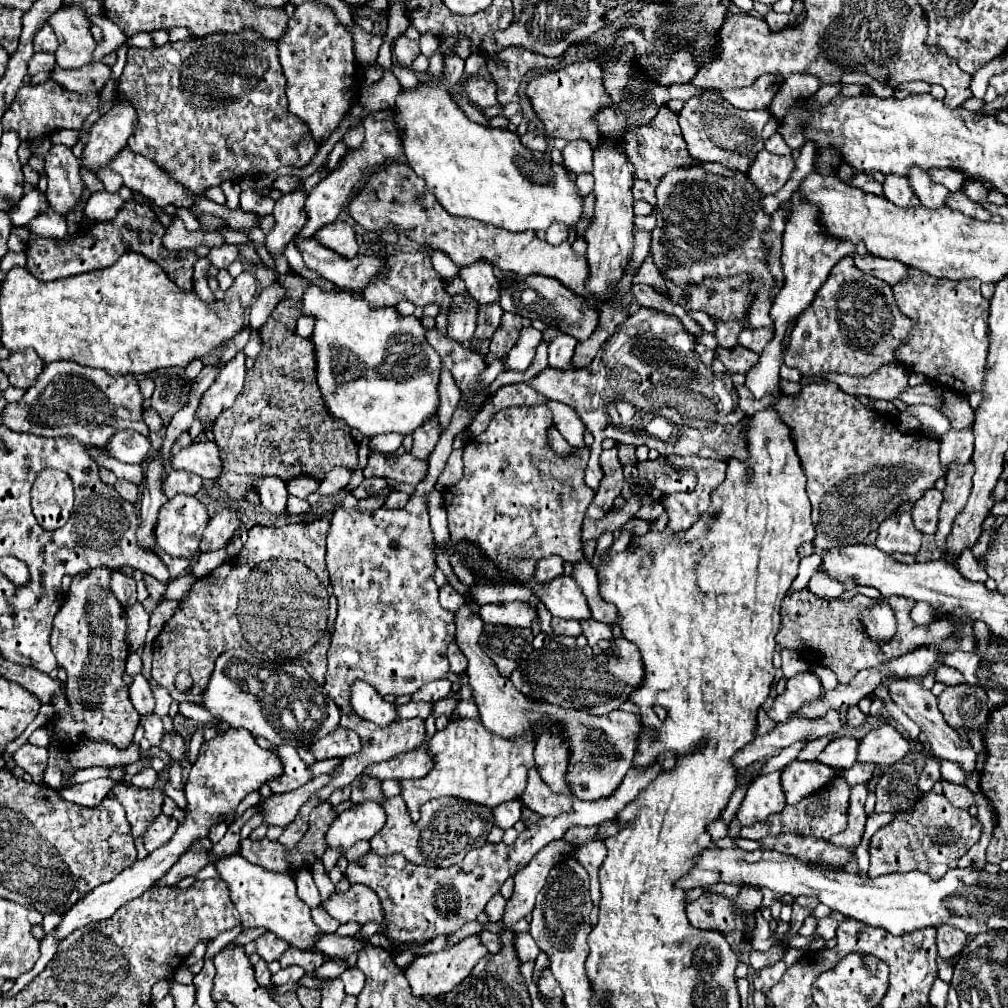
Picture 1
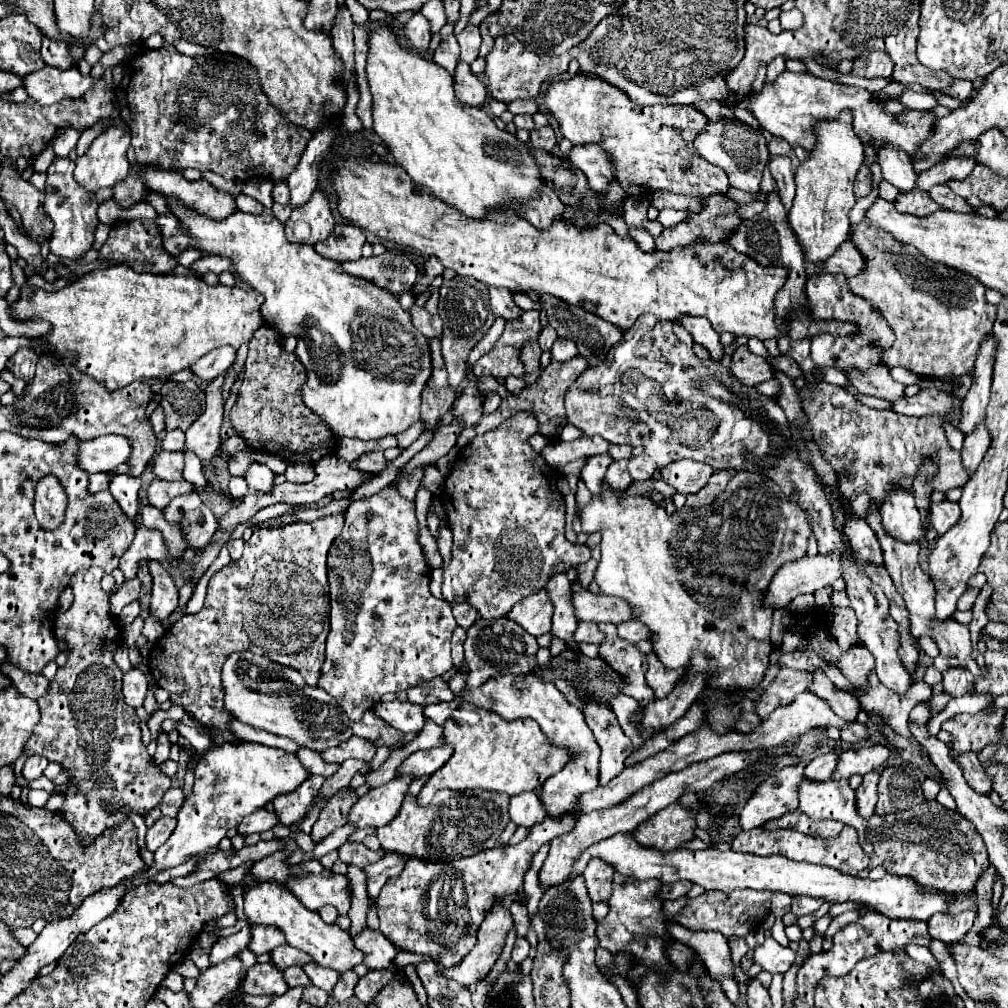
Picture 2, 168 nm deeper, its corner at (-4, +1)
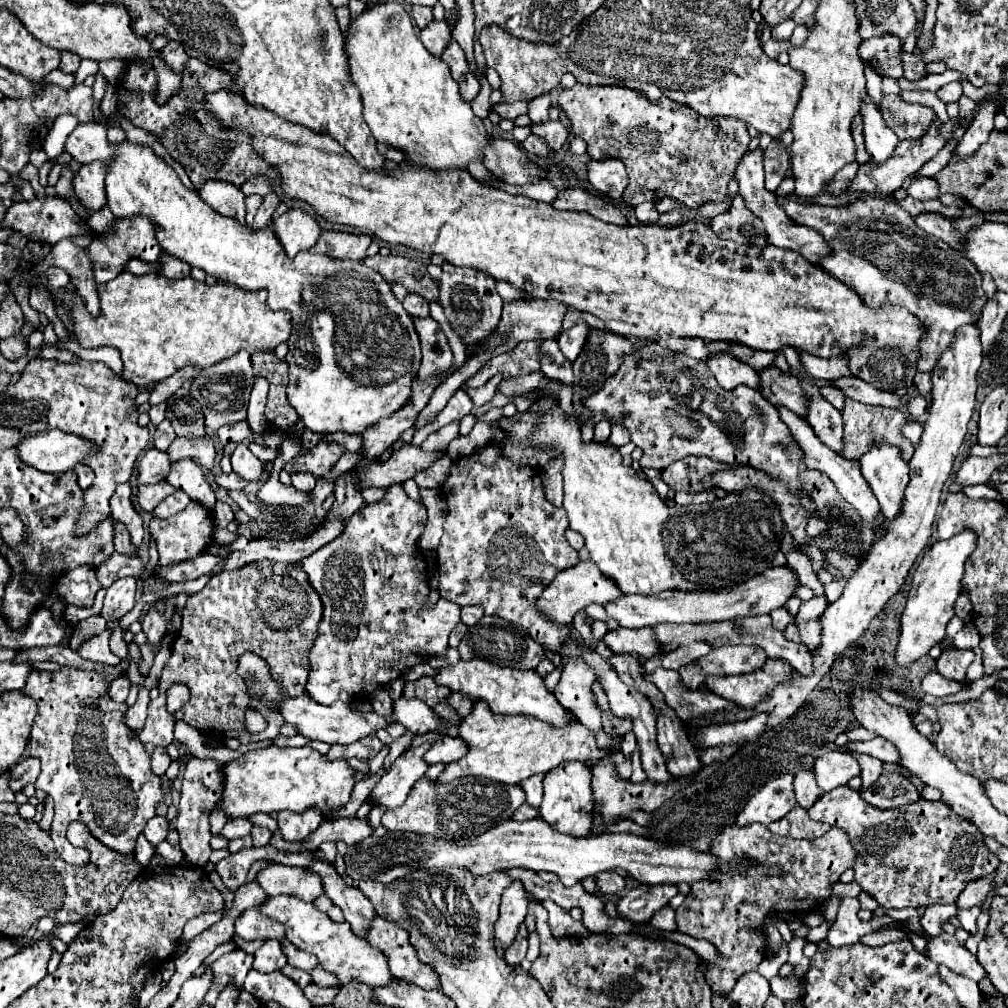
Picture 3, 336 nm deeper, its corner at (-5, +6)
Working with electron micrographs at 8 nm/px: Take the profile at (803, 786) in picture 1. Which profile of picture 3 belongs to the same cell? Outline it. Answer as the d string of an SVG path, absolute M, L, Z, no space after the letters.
M841 785L839 789L823 793L809 809L809 815L813 821L823 821L833 827L843 827L847 831L851 843L859 853L859 863L855 863L853 867L855 881L861 885L863 891L871 893L885 909L953 903L969 881L991 875L999 865L999 859L985 847L983 839L977 839L977 827L963 817L955 817L951 807L943 805L943 801L919 799L901 809L879 811L869 805L859 791L851 789L849 785Z

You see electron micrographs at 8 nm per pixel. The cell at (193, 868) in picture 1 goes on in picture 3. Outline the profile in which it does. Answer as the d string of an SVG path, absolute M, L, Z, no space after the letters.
M335 819L335 821L323 821L305 841L285 841L279 833L275 833L269 841L271 847L279 851L291 851L291 853L301 853L301 851L315 851L319 849L321 843L325 841L345 841L347 845L353 845L357 841L363 841L369 837L373 831L367 823L367 819Z

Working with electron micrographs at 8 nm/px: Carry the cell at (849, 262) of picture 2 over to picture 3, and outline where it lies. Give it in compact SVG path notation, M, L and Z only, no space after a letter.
M757 147L755 151L747 151L737 169L735 169L735 179L739 183L739 195L743 197L745 205L749 211L753 211L753 215L757 215L763 223L765 223L765 229L767 229L767 237L769 237L769 243L775 245L775 247L783 247L783 249L791 249L791 251L797 251L801 253L807 261L811 263L819 263L823 257L829 257L833 253L833 249L829 247L829 243L821 237L819 231L811 229L811 227L803 227L803 225L797 225L795 221L791 221L785 211L777 205L777 195L767 191L765 189L765 171L763 171L763 149Z

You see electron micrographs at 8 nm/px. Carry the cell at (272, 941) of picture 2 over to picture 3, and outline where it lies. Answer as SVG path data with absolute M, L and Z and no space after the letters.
M259 907L247 909L239 921L235 921L235 935L239 935L245 941L255 941L255 939L285 939L285 927L269 917L263 917L259 913Z

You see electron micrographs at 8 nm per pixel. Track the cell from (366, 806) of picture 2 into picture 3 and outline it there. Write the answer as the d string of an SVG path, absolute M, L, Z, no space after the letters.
M421 745L413 751L407 749L405 753L401 753L401 757L391 765L391 769L381 777L381 781L373 789L371 803L381 805L389 811L401 807L415 781L419 781L429 767L423 761L423 755L429 747L431 745Z

